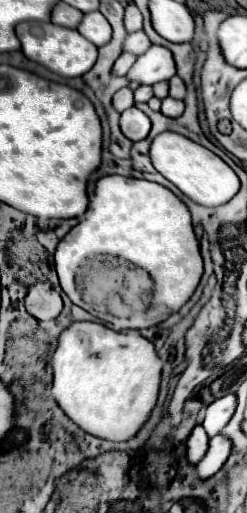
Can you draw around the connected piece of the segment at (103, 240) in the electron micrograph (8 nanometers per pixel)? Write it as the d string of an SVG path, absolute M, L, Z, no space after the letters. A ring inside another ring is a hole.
M109 175L101 177L95 185L91 213L85 215L85 219L79 225L75 225L57 245L55 269L63 291L75 305L97 315L105 325L113 325L111 329L127 331L157 325L165 321L171 313L179 311L199 285L199 279L203 275L203 259L193 233L191 215L187 207L169 189L145 179ZM93 255L121 257L145 269L153 279L151 307L145 313L135 313L127 319L117 319L107 313L97 313L93 307L85 305L83 297L75 289L75 273L79 265Z

